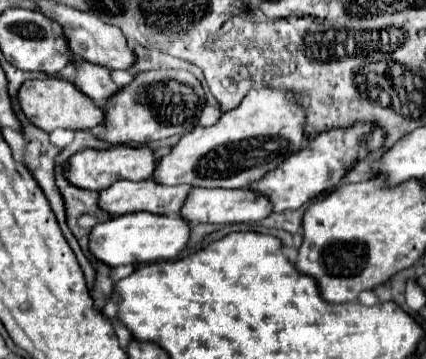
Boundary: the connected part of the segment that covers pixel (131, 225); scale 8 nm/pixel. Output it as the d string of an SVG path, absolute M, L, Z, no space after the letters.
M125 214L115 216L109 222L103 222L93 228L89 238L91 252L109 266L123 264L145 264L157 260L173 260L187 246L191 236L191 224L181 216L159 216L159 214Z

